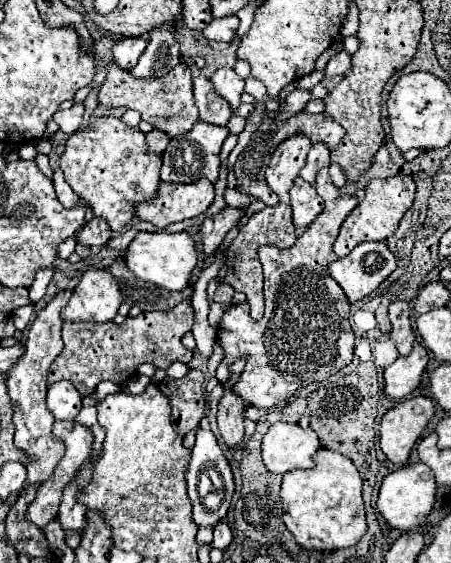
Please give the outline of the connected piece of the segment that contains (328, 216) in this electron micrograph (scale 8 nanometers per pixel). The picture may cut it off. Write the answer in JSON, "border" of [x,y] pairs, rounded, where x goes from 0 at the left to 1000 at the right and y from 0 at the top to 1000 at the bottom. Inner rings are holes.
{"border":[[[780,346],[749,350],[745,368],[710,378],[647,439],[612,442],[590,435],[572,446],[585,474],[590,528],[590,556],[576,570],[554,563],[545,535],[510,542],[497,552],[479,595],[497,634],[479,655],[479,670],[488,684],[501,684],[514,645],[541,634],[545,652],[528,680],[514,684],[514,694],[545,719],[612,723],[634,716],[665,687],[718,677],[780,641],[785,591],[772,574],[776,538],[754,506],[727,488],[727,471],[749,460],[736,435],[763,389],[789,364],[794,357]]]}

